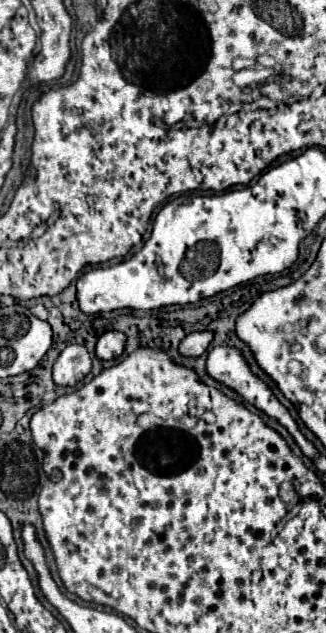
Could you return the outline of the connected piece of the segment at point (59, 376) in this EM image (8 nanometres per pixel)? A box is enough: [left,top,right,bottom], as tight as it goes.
[54,345,92,387]

